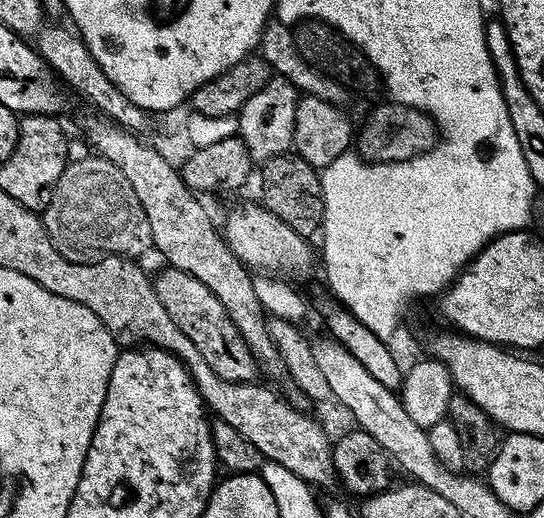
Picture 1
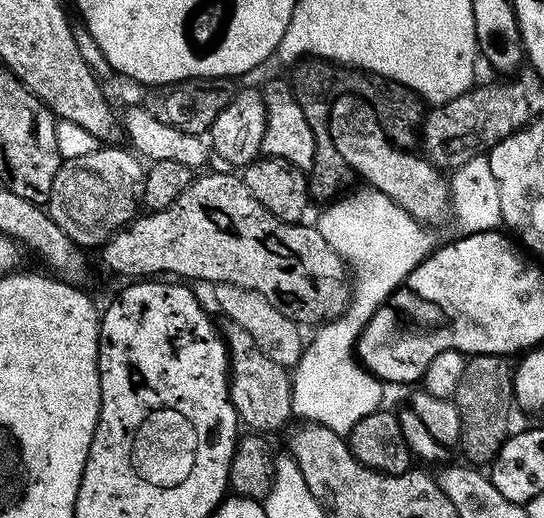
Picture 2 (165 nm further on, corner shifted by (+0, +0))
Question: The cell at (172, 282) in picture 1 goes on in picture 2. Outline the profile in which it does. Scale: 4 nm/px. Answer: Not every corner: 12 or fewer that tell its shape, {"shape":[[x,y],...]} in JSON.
{"shape":[[225,323],[239,423],[273,434],[293,419],[289,369]]}

